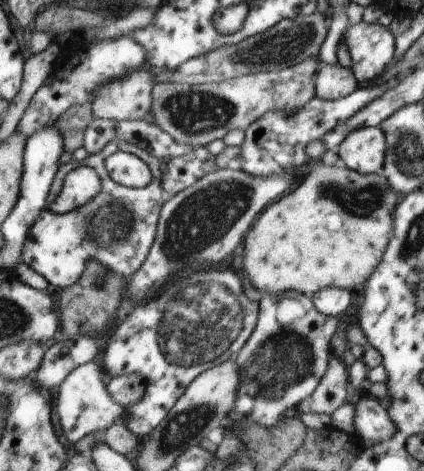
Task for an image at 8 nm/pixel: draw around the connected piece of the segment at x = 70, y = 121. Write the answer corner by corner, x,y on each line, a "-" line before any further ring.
92,101
84,106
76,106
67,112
67,117
57,122
55,127
63,136
65,151
74,153
76,149
84,146
84,137
87,128
94,118
94,107

